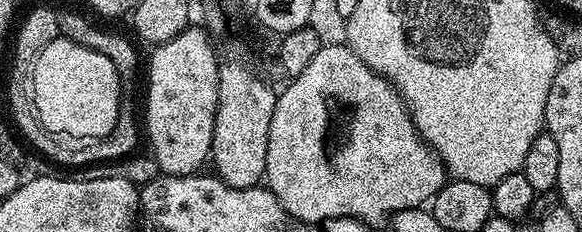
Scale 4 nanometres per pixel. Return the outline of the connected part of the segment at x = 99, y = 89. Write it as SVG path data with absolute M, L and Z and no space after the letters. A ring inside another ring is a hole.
M59 35L52 43L48 43L48 47L44 47L44 51L40 51L40 59L36 59L32 96L38 122L50 135L63 133L66 137L82 137L78 139L101 139L108 136L118 122L118 114L123 108L122 85L118 82L118 76L120 70L112 63L112 59L108 59L108 55L100 55L100 51L80 47L80 43L72 43L67 37Z

